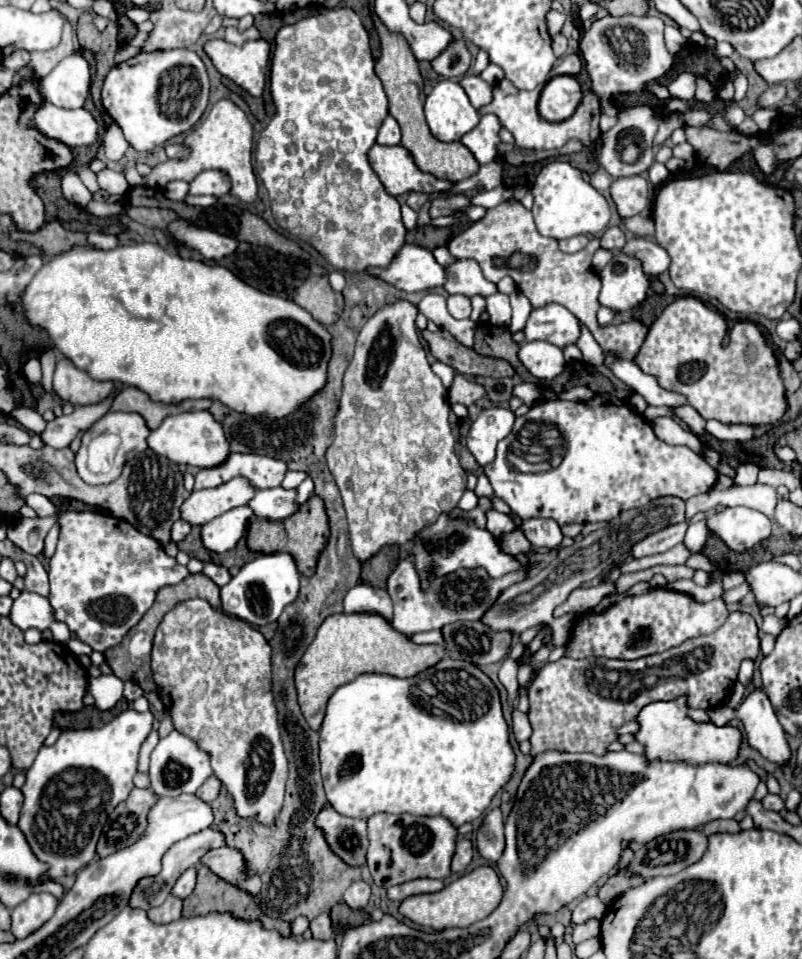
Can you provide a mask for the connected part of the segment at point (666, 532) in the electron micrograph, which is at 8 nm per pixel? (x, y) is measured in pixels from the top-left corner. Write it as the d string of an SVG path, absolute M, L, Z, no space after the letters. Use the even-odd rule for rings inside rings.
M679 522L673 526L667 526L651 536L645 536L643 540L639 540L633 548L631 548L631 556L633 558L641 558L641 556L651 556L651 554L661 554L667 552L669 548L673 548L675 544L683 542L687 532L687 522Z

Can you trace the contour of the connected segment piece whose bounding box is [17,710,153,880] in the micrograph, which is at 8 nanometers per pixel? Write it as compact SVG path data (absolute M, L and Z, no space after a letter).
M125 710L101 728L63 730L53 746L43 746L39 750L33 766L25 772L27 780L21 788L25 802L17 826L25 834L37 860L47 864L47 870L39 876L41 880L71 876L77 870L85 868L97 856L97 840L103 830L99 824L99 816L111 814L115 806L129 796L133 788L133 776L137 772L137 754L143 740L151 732L151 724L153 724L151 712L139 714L135 710Z

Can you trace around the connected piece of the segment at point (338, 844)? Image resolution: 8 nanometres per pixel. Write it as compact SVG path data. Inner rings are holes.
M323 804L315 818L315 826L323 832L329 848L349 866L367 864L367 822L341 816L329 804Z

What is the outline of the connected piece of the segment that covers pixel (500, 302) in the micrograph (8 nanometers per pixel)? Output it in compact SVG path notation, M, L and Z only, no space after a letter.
M493 294L487 298L487 312L489 312L489 322L493 326L501 326L507 328L511 322L511 304L509 304L509 296L507 294Z

